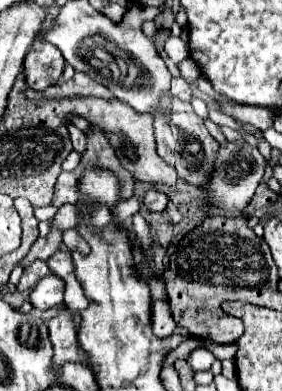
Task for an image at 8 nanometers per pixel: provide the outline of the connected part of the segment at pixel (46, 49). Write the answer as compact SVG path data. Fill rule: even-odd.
M36 39L24 59L24 75L28 85L34 91L44 91L50 85L56 85L64 69L64 57L52 45L42 39Z

